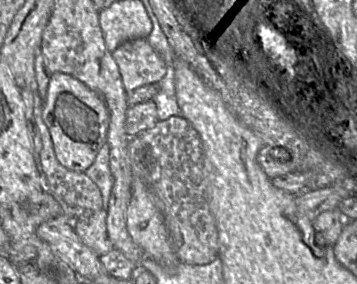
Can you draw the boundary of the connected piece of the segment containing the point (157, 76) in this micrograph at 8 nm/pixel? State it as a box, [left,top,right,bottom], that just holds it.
[111,38,166,93]

